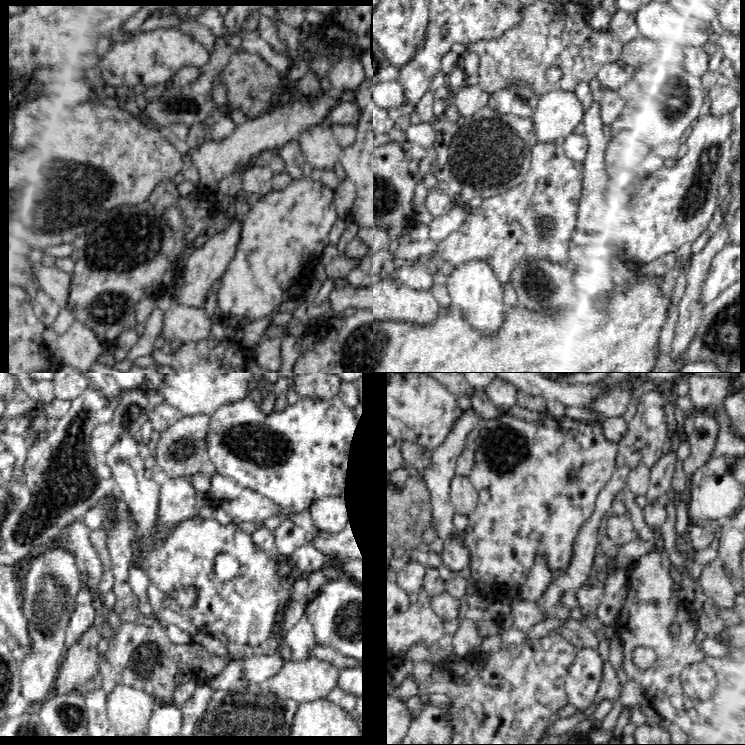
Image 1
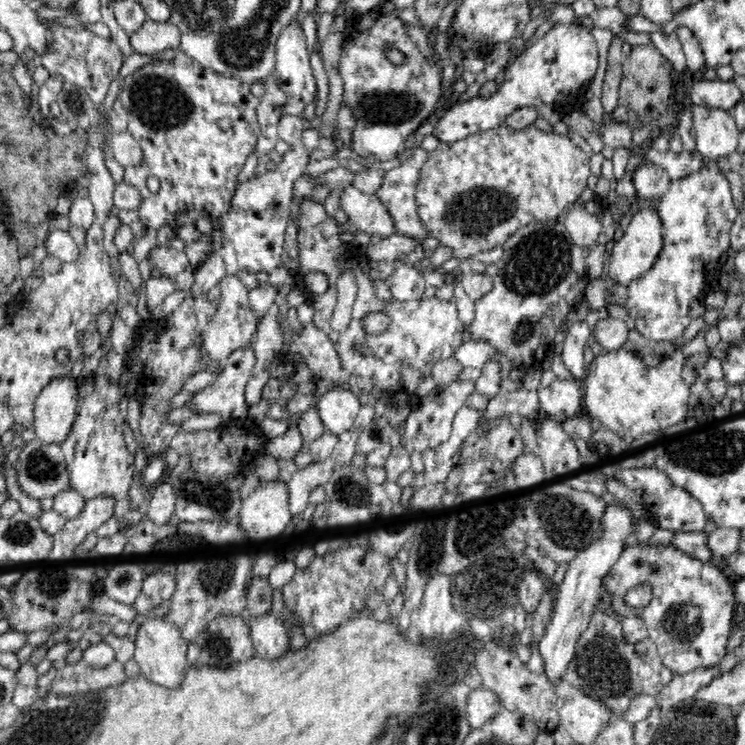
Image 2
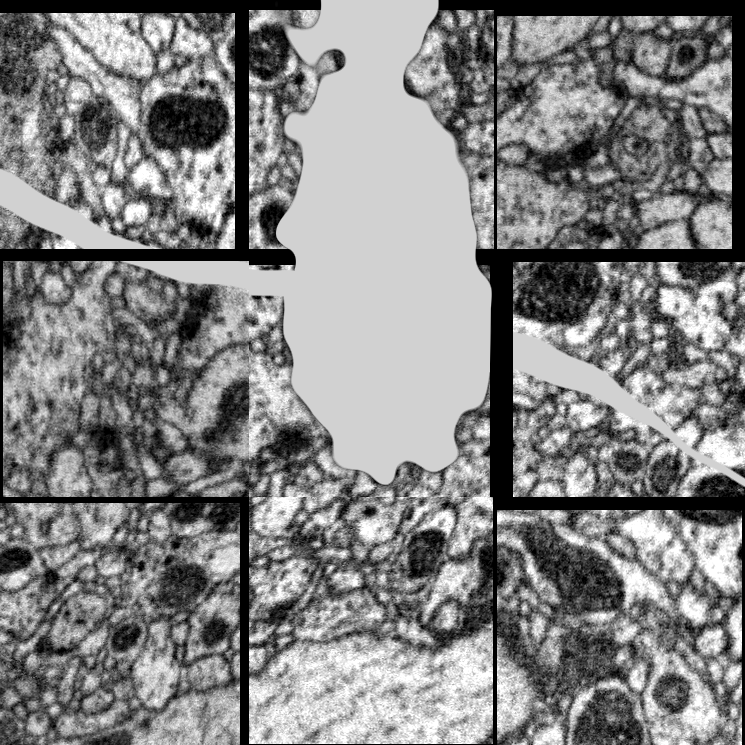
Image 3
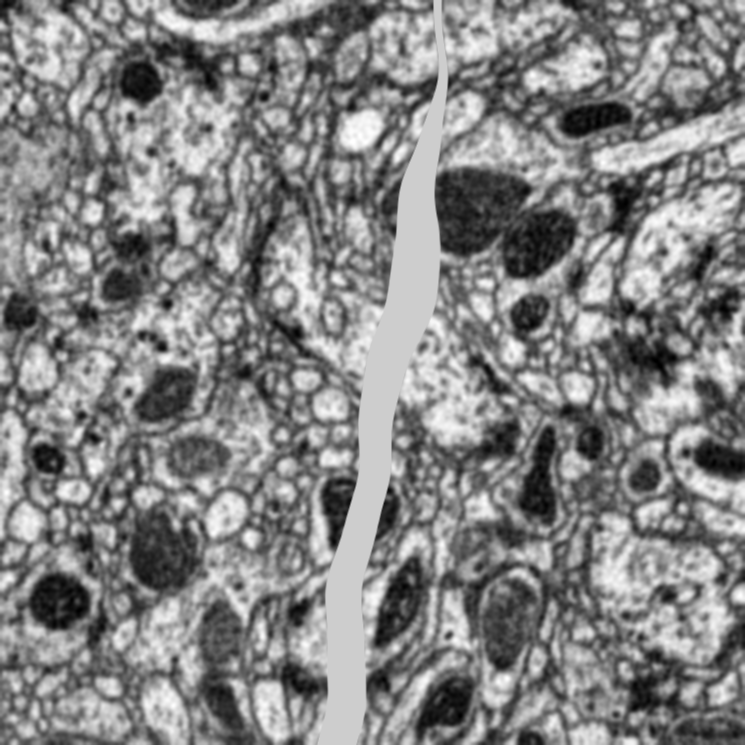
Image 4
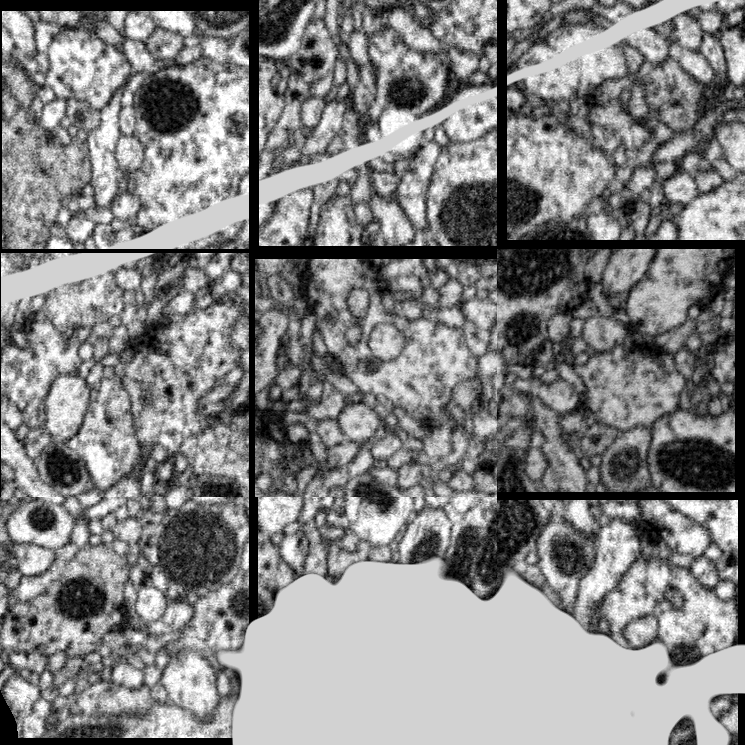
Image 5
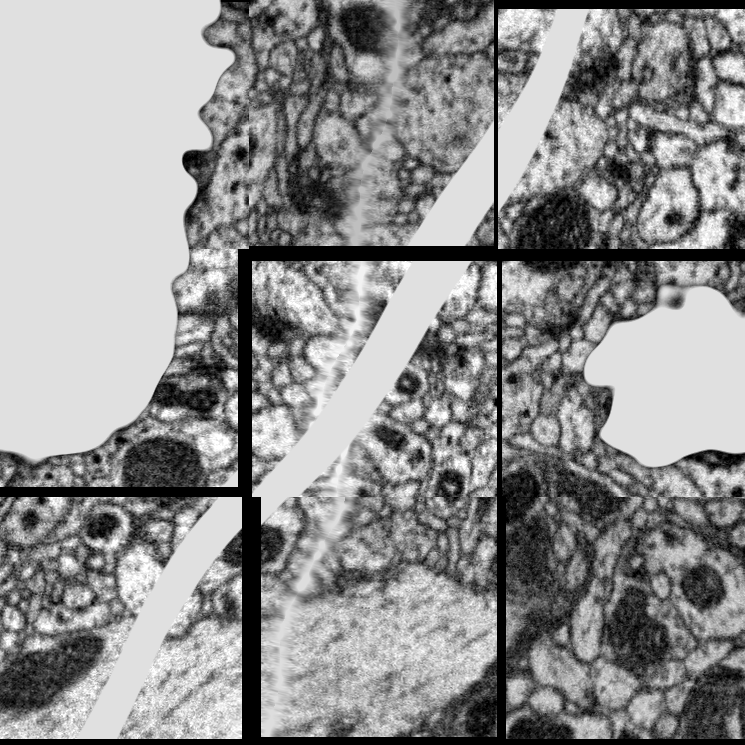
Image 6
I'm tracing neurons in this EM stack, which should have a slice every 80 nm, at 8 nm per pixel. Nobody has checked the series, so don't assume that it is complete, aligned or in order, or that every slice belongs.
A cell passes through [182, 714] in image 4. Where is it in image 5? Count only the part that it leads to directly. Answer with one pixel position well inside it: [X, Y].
[191, 680]

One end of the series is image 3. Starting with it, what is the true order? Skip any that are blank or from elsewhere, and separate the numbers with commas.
3, 6, 2, 5, 1, 4

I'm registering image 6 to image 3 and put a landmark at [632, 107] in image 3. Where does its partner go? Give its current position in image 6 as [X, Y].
[647, 25]

